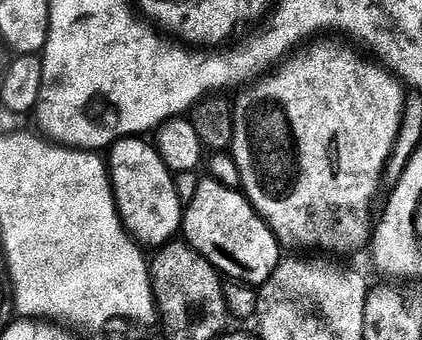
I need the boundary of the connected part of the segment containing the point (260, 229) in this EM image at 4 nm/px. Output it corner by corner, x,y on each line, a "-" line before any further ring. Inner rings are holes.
203,178
194,188
182,213
181,235
223,277
234,282
261,286
284,259
284,249
261,214
251,206
239,189

